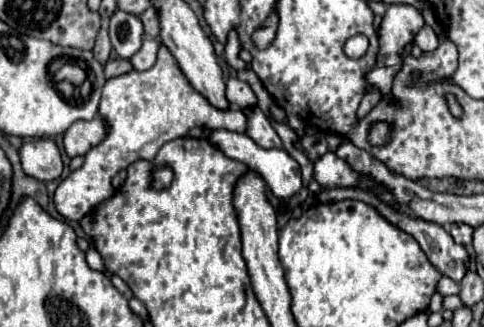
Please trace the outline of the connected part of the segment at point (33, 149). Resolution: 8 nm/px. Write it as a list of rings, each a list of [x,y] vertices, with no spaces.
[[[51,139],[29,141],[19,149],[23,171],[39,181],[55,181],[63,173],[61,151]]]

